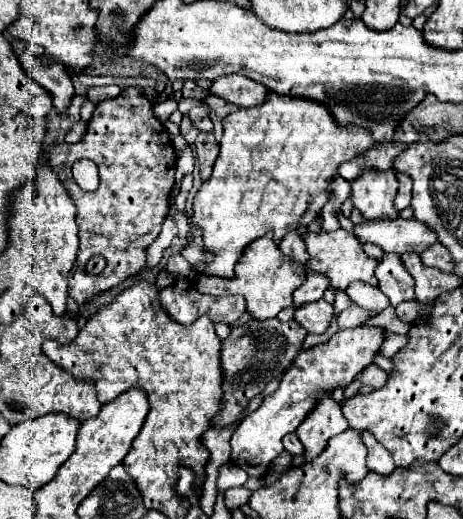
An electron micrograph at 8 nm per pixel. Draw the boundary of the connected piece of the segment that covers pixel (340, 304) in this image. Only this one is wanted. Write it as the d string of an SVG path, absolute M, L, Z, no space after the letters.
M336 290L335 301L333 303L335 313L340 314L344 309L347 309L353 302L347 293L343 290Z

